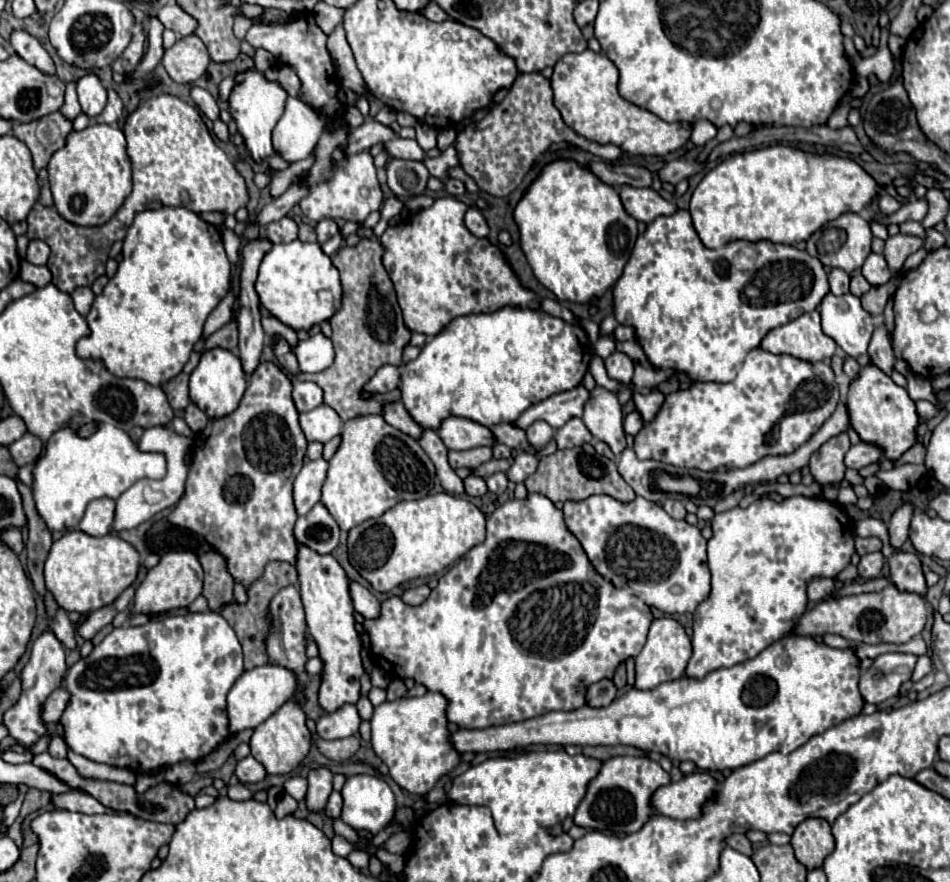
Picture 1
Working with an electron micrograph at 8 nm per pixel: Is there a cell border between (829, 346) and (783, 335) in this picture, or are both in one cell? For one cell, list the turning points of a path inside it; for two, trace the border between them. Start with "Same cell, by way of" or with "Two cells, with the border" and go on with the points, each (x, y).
Same cell, by way of (805, 350)

